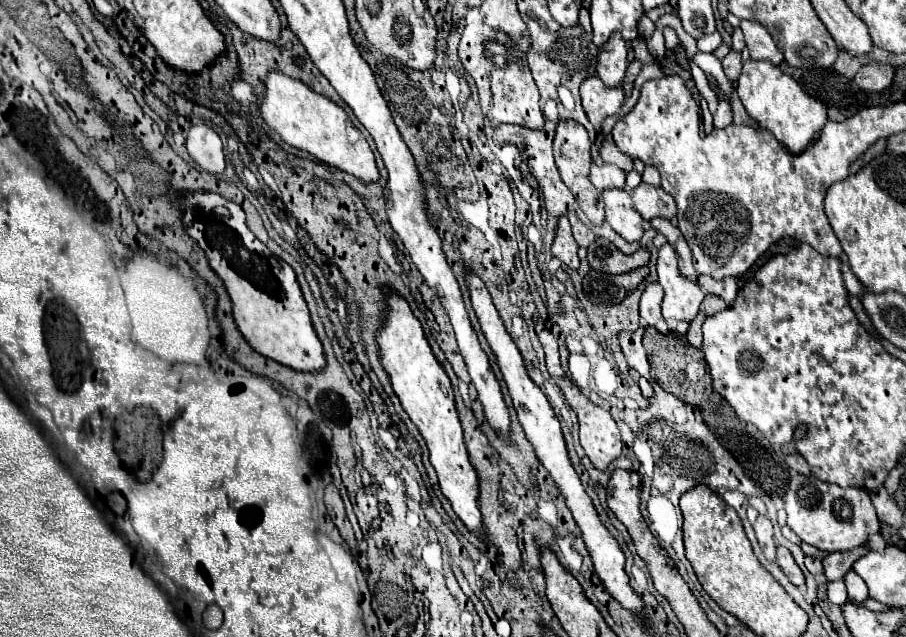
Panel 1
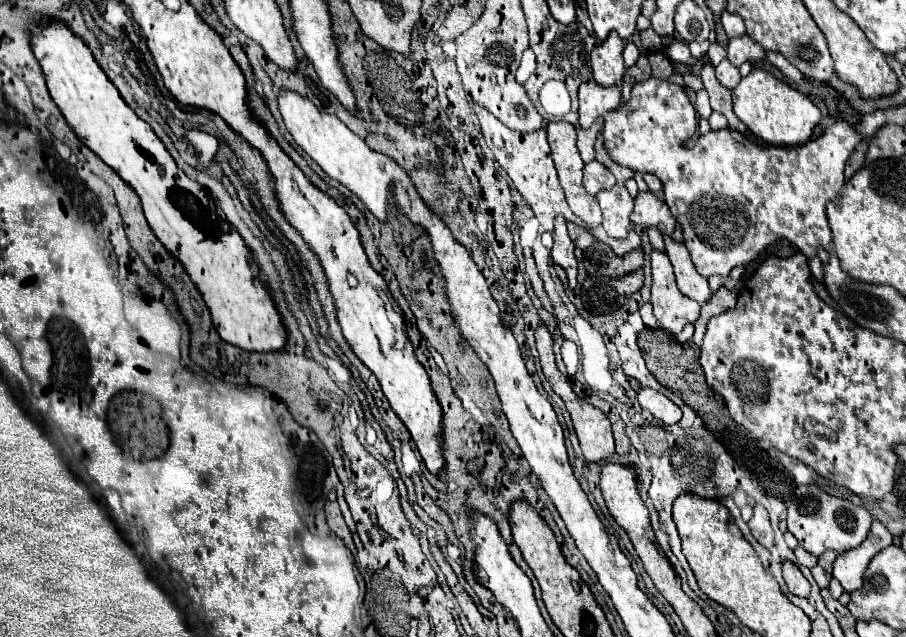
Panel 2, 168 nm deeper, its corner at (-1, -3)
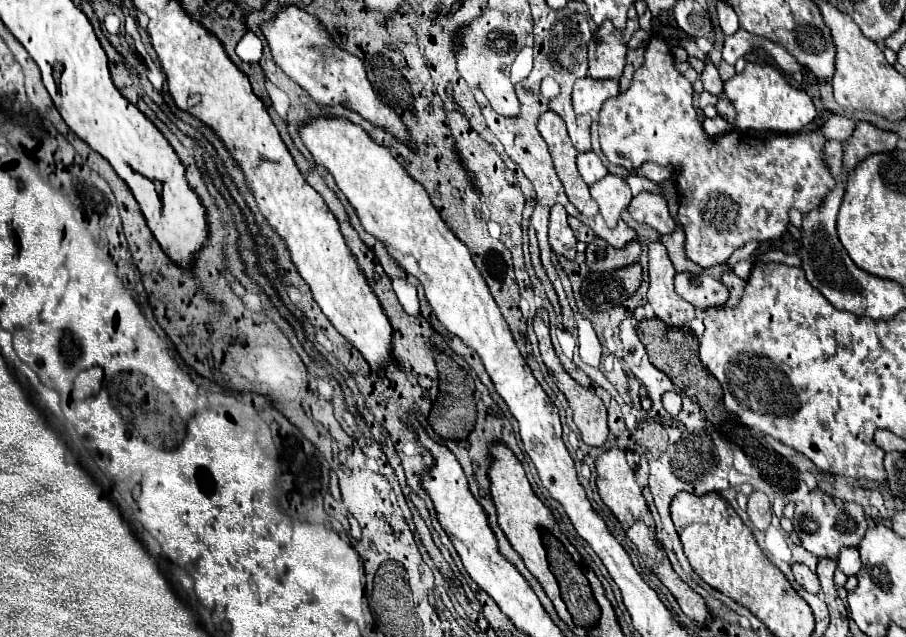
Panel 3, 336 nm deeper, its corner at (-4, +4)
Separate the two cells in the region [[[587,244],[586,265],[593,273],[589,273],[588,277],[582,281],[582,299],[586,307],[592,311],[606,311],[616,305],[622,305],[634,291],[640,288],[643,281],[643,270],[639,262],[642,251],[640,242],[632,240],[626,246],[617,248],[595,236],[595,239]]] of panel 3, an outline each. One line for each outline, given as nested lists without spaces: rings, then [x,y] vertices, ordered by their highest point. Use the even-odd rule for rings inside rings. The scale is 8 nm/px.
[[[595,236],[595,239],[587,244],[586,265],[588,270],[593,272],[612,271],[632,265],[632,263],[639,262],[642,251],[642,246],[637,240],[629,241],[626,246],[617,248]]]
[[[640,262],[612,271],[589,273],[582,281],[582,299],[592,311],[606,311],[622,305],[640,288],[642,281],[643,270]]]

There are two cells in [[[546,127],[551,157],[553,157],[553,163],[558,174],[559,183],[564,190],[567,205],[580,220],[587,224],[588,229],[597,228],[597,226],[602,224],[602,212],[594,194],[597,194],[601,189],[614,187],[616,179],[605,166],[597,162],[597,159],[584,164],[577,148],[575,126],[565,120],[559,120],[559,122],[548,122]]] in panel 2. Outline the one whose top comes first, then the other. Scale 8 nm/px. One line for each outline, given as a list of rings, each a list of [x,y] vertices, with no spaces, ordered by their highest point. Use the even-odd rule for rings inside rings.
[[[559,120],[559,122],[548,122],[546,127],[545,130],[551,157],[553,157],[553,163],[558,174],[559,183],[564,190],[567,205],[580,220],[583,220],[587,224],[588,229],[597,228],[597,226],[602,224],[602,212],[595,196],[587,192],[583,184],[582,178],[585,164],[581,160],[582,158],[577,148],[577,132],[575,131],[575,126],[565,120]]]
[[[597,159],[585,164],[582,179],[585,190],[592,195],[597,194],[601,189],[612,188],[616,183],[613,174],[597,162]]]

